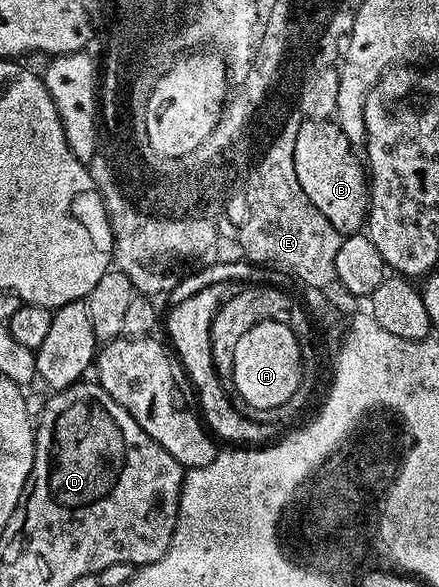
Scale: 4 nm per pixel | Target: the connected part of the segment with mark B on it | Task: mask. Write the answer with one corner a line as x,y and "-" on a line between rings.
333,119
303,120
296,137
296,178
300,178
300,186
304,186
312,206
343,234
361,233
370,210
368,172
359,153
357,156
354,152
355,145

